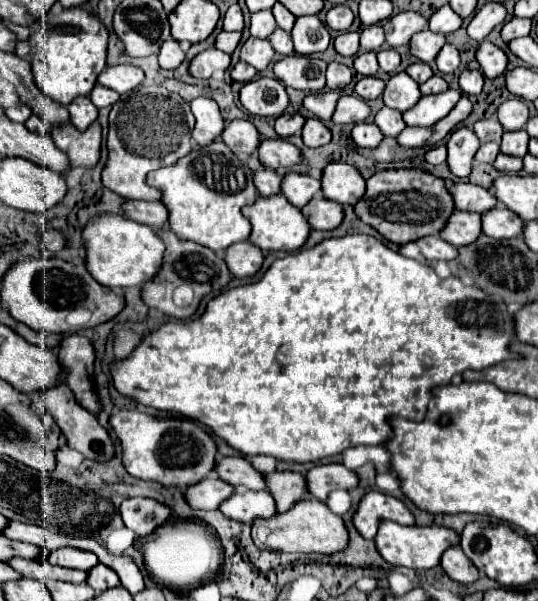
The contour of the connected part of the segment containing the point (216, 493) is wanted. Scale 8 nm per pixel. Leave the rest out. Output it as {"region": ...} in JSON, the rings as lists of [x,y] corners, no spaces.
{"region":[[[212,473],[204,481],[186,489],[186,501],[194,509],[218,509],[226,499],[234,495],[234,491],[234,485],[218,479],[218,475]]]}

